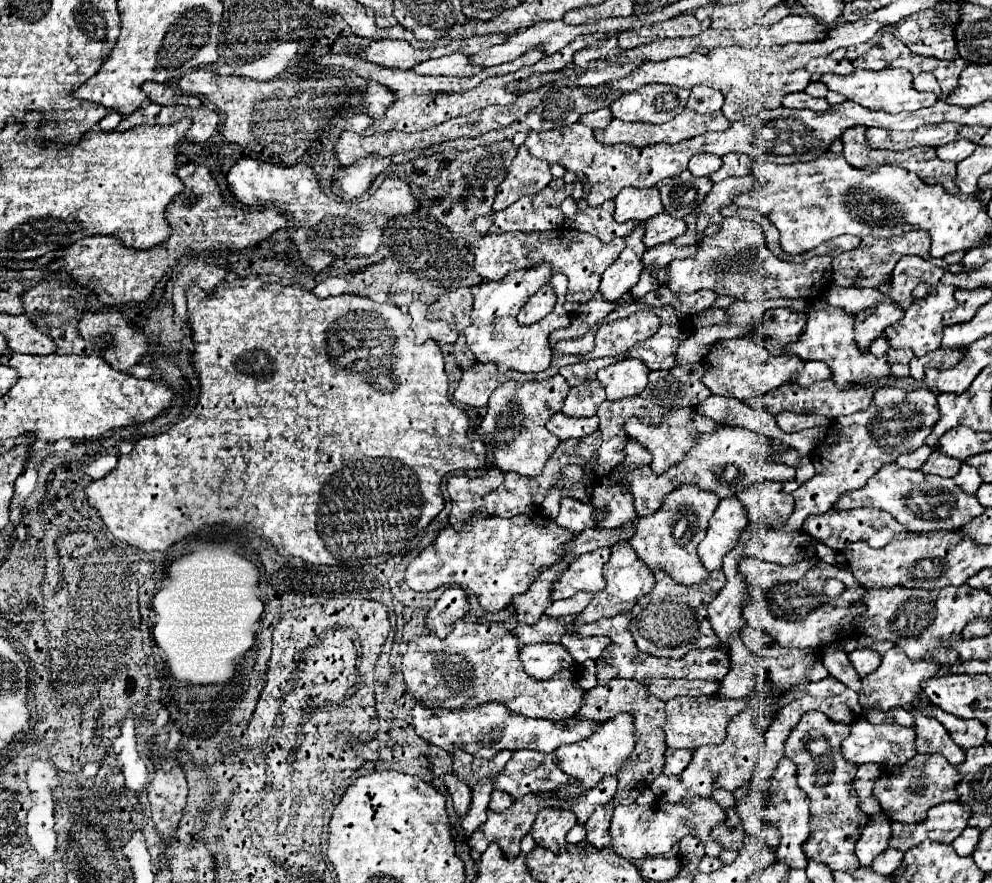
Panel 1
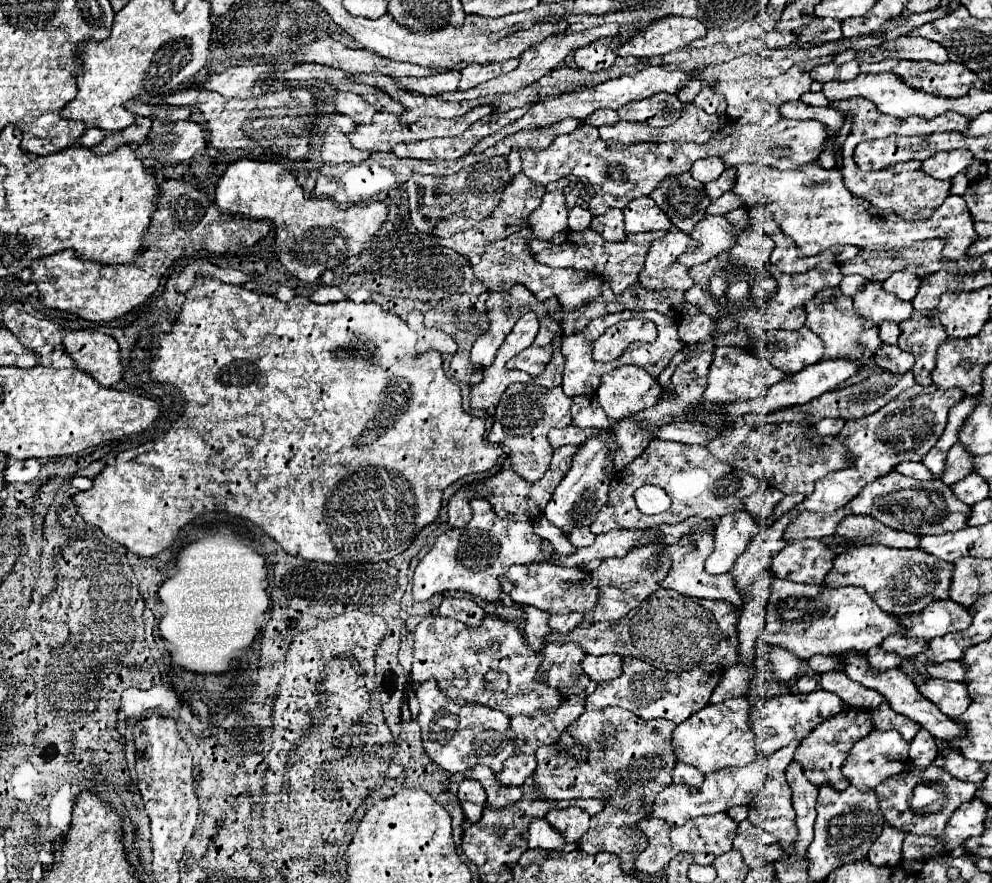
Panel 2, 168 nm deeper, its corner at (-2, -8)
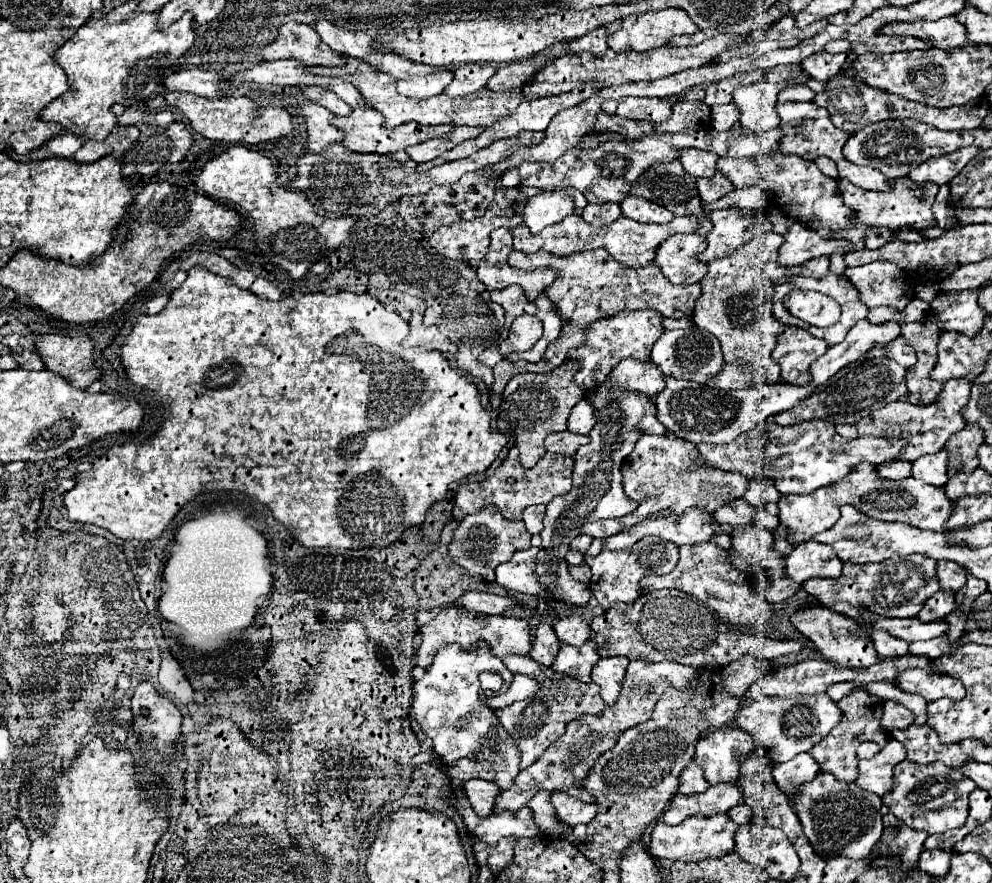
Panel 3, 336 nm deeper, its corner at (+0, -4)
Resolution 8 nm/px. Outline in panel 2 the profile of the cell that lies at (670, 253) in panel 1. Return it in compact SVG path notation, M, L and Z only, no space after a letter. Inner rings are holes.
M705 216L693 232L693 238L699 240L699 248L683 254L679 262L689 268L695 264L709 262L711 258L719 256L721 252L727 252L735 244L735 234L739 234L739 230L743 228L731 224L725 216Z

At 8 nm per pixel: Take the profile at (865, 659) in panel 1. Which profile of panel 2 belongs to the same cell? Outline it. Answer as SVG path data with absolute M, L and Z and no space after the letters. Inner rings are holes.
M871 648L867 652L867 660L871 662L871 666L875 666L877 670L889 670L889 668L897 668L901 664L901 656L887 652L883 648Z

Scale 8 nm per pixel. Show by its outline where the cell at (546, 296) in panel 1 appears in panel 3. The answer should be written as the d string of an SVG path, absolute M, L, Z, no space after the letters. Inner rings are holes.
M597 248L597 250L591 250L591 252L581 252L581 254L571 254L567 258L559 258L559 256L553 256L549 252L543 252L543 250L535 252L535 254L523 254L523 252L513 250L509 254L509 266L523 268L523 270L525 268L539 268L539 266L559 268L557 280L545 290L545 294L557 306L557 310L561 314L563 330L561 330L559 338L549 344L545 356L537 364L531 364L531 362L525 362L525 360L511 362L511 360L505 360L507 354L529 350L543 334L543 324L539 322L539 318L535 318L531 314L517 316L515 322L511 324L509 336L499 346L499 352L501 352L503 360L499 360L495 364L495 368L493 368L495 382L493 382L491 390L497 396L503 394L505 384L515 374L521 374L521 372L547 374L547 372L553 372L553 368L561 366L565 362L565 358L567 358L567 350L573 348L573 346L581 346L583 330L585 330L585 326L591 320L607 318L607 316L617 314L621 310L645 310L645 308L657 310L657 312L661 312L663 316L669 316L669 318L683 318L683 316L691 316L693 314L695 300L701 294L701 286L699 284L691 284L691 286L675 286L675 284L671 284L653 262L643 266L643 268L619 266L619 262L615 262L607 254L607 250L603 250L603 248Z

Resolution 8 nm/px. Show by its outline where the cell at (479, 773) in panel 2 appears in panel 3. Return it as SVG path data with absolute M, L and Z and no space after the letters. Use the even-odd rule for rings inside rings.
M495 726L489 732L487 748L479 754L479 758L457 760L449 768L449 776L463 782L471 778L483 778L495 782L501 790L509 790L515 776L519 774L519 760L521 752L517 750L513 738L501 726Z

